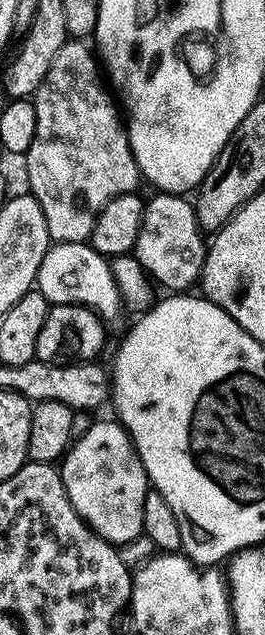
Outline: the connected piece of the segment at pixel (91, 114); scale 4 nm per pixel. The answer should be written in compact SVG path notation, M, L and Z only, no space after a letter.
M69 39L62 46L58 58L54 58L54 66L50 66L46 82L42 82L34 97L38 114L38 134L34 134L34 146L30 146L26 157L27 191L42 206L42 214L46 214L46 226L50 226L53 244L89 243L94 234L94 226L108 203L122 194L136 192L139 184L142 184L129 129L126 124L124 128L124 120L120 117L121 109L113 93L106 87L97 53L93 49L92 52L82 41Z

